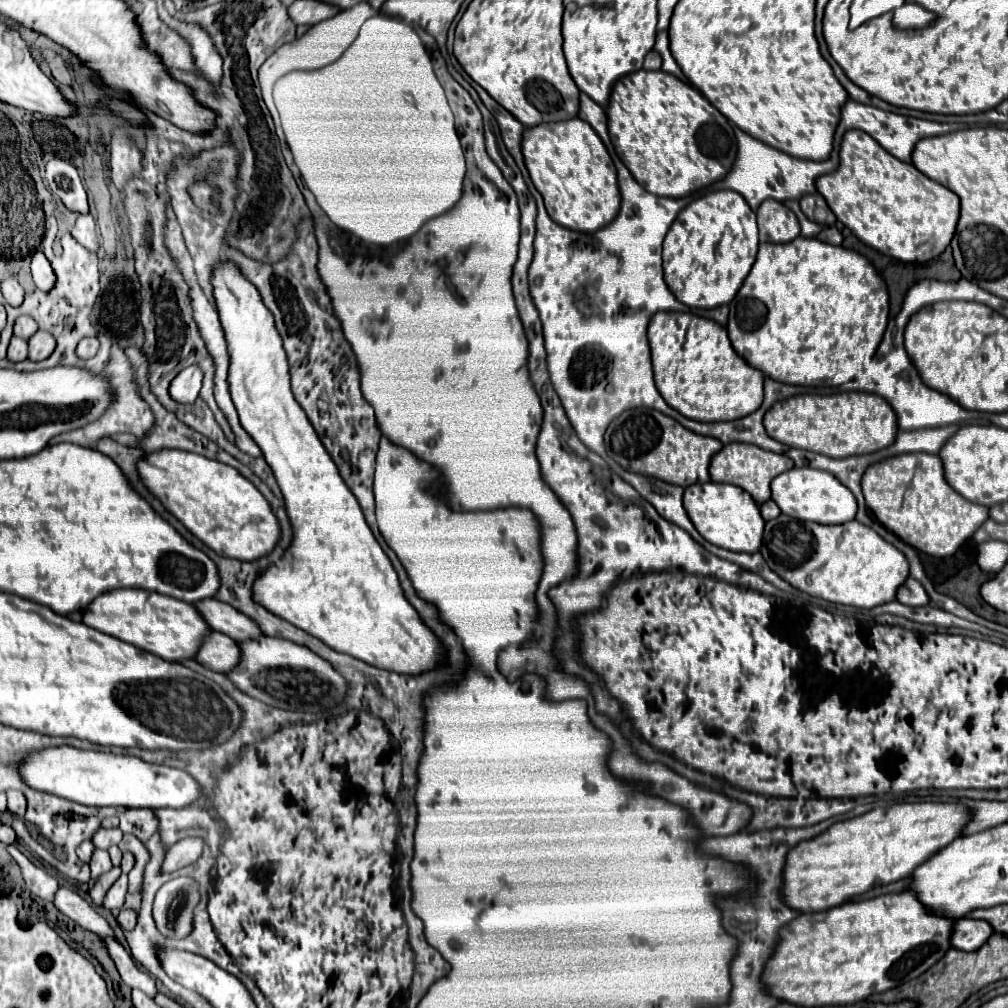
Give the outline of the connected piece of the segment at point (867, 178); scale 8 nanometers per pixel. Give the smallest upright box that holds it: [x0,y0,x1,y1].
[816,129,960,263]

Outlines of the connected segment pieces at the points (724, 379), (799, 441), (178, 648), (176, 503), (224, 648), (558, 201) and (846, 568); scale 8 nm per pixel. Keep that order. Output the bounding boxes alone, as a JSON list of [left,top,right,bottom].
[[648,311,764,421],[764,393,896,457],[82,589,208,661],[136,449,280,561],[194,631,240,673],[522,119,620,233],[760,515,908,609]]

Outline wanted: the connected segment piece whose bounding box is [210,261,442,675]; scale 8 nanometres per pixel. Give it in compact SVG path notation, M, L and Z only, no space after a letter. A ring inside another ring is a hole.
M232 261L214 263L210 283L230 355L230 397L238 411L240 425L262 449L262 455L276 477L292 525L290 547L284 551L280 563L272 563L256 579L256 583L252 585L252 599L256 599L256 603L260 603L266 611L272 611L276 617L314 635L316 639L322 639L334 651L364 659L374 667L396 671L402 675L418 675L426 669L432 669L434 663L438 663L442 657L442 647L434 633L420 621L414 607L406 601L396 571L374 539L370 527L366 525L356 497L342 481L338 467L326 453L306 413L294 399L290 391L286 351L274 327L272 313L262 303L258 289L242 275L240 267Z

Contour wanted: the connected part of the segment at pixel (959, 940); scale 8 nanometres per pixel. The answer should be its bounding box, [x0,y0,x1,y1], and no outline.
[950,917,992,951]

